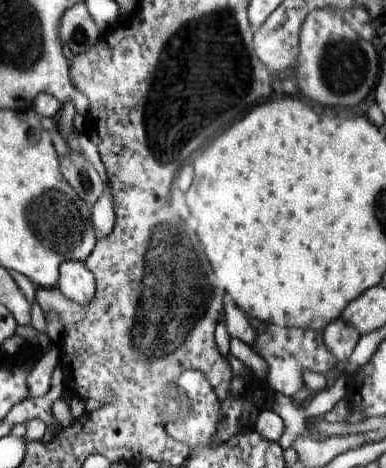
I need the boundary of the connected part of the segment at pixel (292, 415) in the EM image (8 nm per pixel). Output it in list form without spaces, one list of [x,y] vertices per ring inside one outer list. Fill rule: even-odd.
[[[274,392],[273,397],[274,404],[272,410],[281,416],[283,424],[285,425],[283,434],[281,434],[277,442],[283,450],[287,450],[296,438],[309,436],[308,422],[302,407],[295,407],[288,396],[280,392]]]

